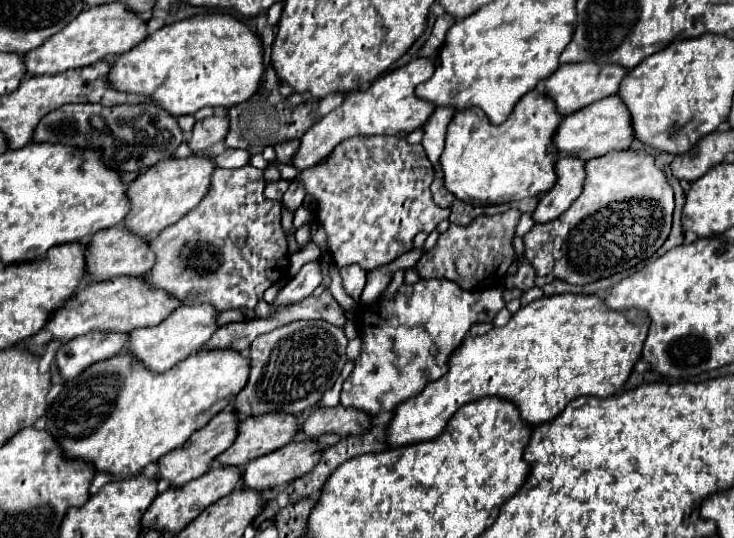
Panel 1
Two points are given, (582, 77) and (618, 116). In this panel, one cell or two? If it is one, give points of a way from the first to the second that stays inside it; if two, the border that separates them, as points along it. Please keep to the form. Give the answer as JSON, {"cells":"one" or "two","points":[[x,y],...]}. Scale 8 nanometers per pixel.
{"cells":"two","points":[[562,118],[592,105],[595,101],[600,101],[617,94]]}

